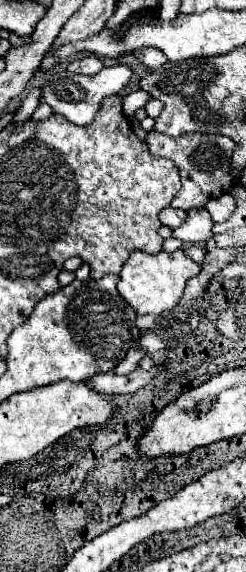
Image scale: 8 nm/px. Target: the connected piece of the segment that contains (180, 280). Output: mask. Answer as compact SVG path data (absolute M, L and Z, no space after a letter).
M134 250L128 260L122 264L118 292L120 296L136 310L136 314L154 314L160 316L166 310L172 310L180 298L184 296L186 280L196 276L200 272L200 266L190 260L182 250L176 252L158 252L158 254L146 254L142 250Z

